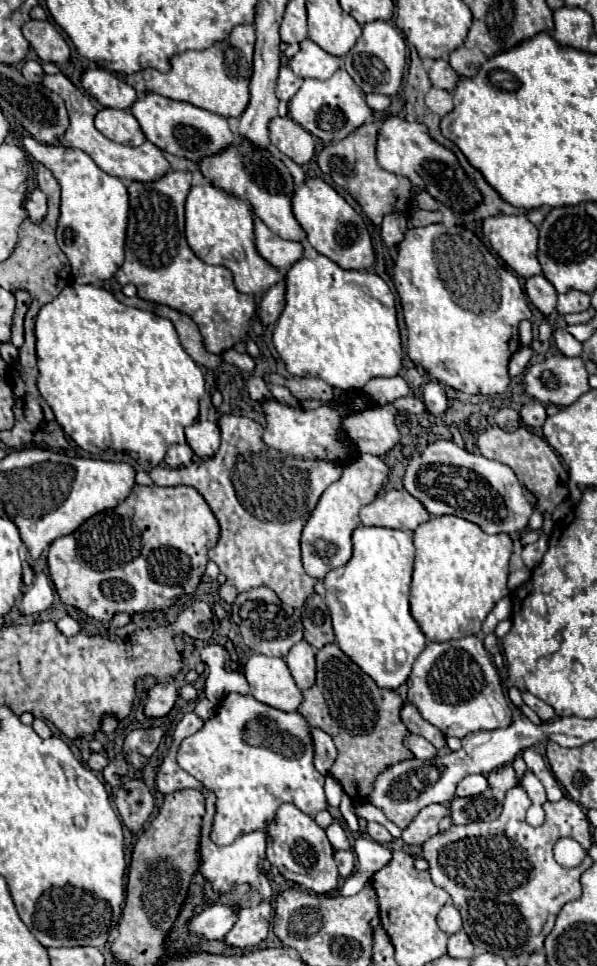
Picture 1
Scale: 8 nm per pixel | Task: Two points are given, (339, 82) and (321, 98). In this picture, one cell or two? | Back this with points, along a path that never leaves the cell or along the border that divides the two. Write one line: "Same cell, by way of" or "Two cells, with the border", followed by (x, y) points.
Same cell, by way of (318, 95)

